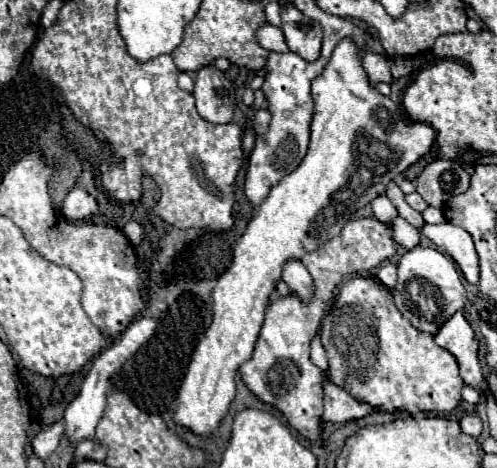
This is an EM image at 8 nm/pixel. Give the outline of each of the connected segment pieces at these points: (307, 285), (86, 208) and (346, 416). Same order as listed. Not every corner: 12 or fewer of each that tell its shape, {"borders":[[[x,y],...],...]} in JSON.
{"borders":[[[300,260],[284,264],[282,280],[302,302],[312,300],[314,280]],[[80,186],[68,192],[62,208],[72,222],[100,212],[98,200]],[[324,382],[324,422],[350,422],[382,410]]]}

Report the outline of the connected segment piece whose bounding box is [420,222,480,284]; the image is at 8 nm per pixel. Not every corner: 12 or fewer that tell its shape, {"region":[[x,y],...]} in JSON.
{"region":[[450,222],[420,232],[450,254],[470,284],[480,276],[472,236]]}

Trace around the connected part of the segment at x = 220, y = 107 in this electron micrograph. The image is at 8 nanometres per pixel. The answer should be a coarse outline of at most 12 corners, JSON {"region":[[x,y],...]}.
{"region":[[214,66],[194,80],[200,116],[226,124],[234,116],[234,88]]}

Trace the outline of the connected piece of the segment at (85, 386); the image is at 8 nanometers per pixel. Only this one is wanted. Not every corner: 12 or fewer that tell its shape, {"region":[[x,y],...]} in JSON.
{"region":[[136,318],[100,352],[68,404],[72,444],[94,438],[112,378],[154,334],[156,320]]}

